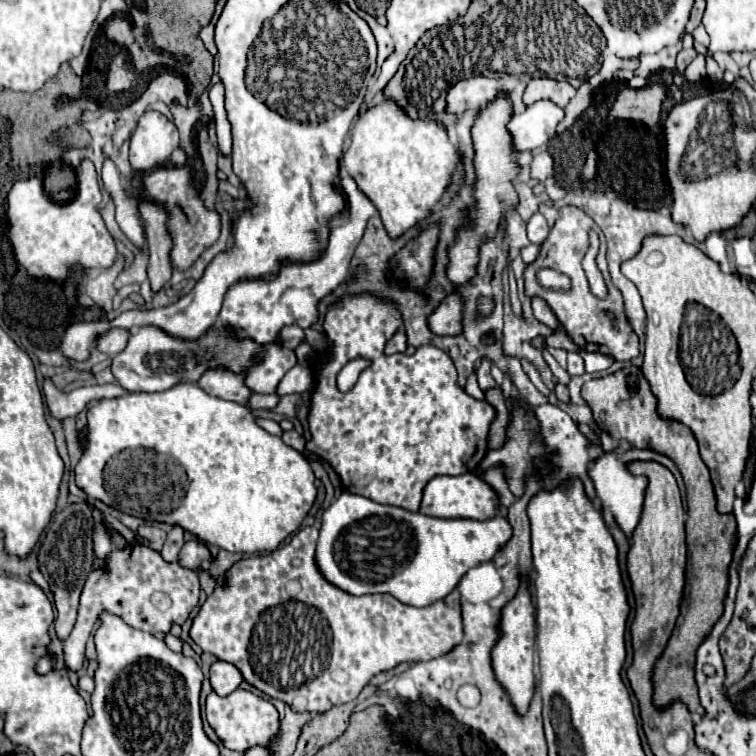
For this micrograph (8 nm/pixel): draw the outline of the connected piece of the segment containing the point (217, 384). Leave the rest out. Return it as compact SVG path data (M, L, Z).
M206 371L198 385L202 385L202 389L208 395L236 401L240 405L246 405L248 397L252 393L252 391L248 391L248 387L244 387L242 375L228 375L226 371Z

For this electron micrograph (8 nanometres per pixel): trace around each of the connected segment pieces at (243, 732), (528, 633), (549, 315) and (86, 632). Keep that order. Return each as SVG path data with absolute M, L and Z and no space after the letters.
M240 687L226 697L220 697L218 693L212 691L206 697L206 719L216 731L218 739L224 743L224 747L234 751L248 751L256 745L268 747L274 743L276 735L280 733L280 717L276 707L268 699Z
M522 581L520 591L516 593L516 597L504 607L502 611L502 619L500 619L500 629L502 629L502 637L496 643L496 647L492 649L492 667L496 671L496 679L500 679L500 683L504 685L504 689L508 691L512 703L524 711L532 699L532 691L534 691L534 641L536 641L536 623L534 623L534 605L532 605L532 597L528 593L528 585Z
M534 297L534 299L532 299L532 309L534 309L534 317L536 317L540 323L548 325L550 329L560 329L560 323L558 323L556 315L550 311L550 307L546 305L544 299Z
M126 545L112 549L106 557L104 567L94 565L90 571L78 607L78 619L70 637L64 641L64 665L66 669L78 671L84 661L84 645L92 633L92 627L102 619L104 613L118 615L130 627L148 633L168 633L172 625L182 625L190 611L198 605L200 583L198 573L182 567L178 561L164 561L160 551L148 545Z

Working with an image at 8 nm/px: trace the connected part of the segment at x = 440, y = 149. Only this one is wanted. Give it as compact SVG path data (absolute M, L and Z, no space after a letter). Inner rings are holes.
M390 99L358 117L350 135L350 147L344 151L344 167L358 189L378 209L388 235L396 239L428 217L444 195L458 159L456 147L434 119L412 121Z

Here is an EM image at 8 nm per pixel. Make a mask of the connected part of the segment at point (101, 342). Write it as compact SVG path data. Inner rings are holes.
M112 329L112 331L108 331L108 335L102 335L96 341L96 347L102 353L116 355L116 353L120 353L126 347L128 339L130 339L130 331L126 331L126 329Z

